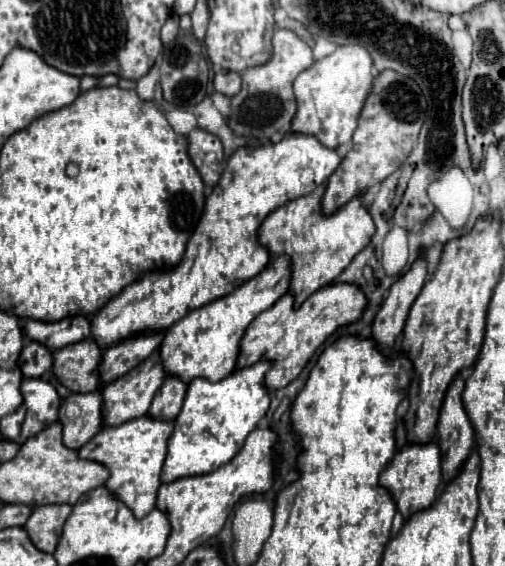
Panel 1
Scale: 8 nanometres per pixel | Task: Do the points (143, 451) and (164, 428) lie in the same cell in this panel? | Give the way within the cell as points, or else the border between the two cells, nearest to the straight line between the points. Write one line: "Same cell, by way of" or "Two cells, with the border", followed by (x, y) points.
Same cell, by way of (147, 440)

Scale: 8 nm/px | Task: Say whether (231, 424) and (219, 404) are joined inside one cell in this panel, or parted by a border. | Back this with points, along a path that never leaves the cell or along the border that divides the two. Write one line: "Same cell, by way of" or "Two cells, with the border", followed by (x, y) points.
Same cell, by way of (228, 413)

